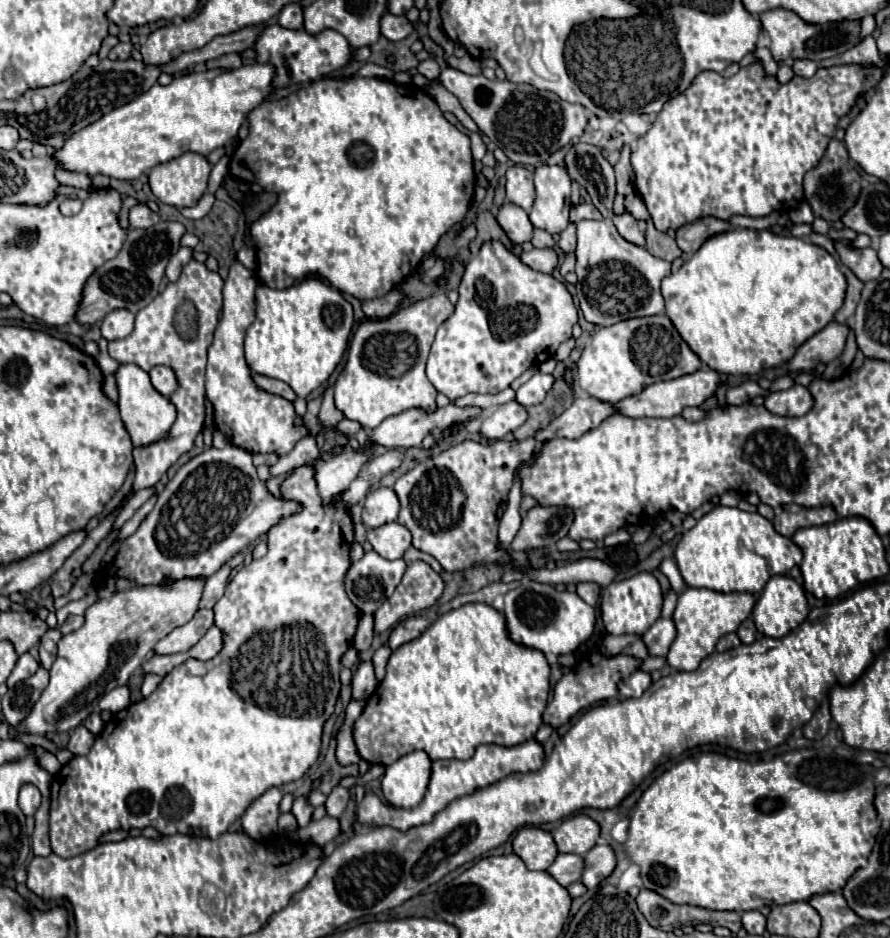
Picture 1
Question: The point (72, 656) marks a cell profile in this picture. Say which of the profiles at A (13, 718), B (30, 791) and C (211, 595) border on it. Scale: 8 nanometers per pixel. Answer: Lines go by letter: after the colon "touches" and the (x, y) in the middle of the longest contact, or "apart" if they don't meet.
A: touches (37, 698)
B: apart
C: touches (201, 593)

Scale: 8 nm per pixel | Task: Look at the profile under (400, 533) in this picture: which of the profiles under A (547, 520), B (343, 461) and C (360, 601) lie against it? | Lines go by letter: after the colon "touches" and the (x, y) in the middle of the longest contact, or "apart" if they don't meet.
A: apart
B: apart
C: touches (386, 557)

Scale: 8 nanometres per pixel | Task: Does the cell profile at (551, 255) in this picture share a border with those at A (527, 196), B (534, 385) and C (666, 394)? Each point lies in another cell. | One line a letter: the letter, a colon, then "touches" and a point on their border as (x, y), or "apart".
A: apart
B: apart
C: apart

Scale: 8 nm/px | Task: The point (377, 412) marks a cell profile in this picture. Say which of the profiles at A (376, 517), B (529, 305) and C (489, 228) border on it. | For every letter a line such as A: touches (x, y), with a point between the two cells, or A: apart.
A: apart
B: touches (430, 348)
C: apart

